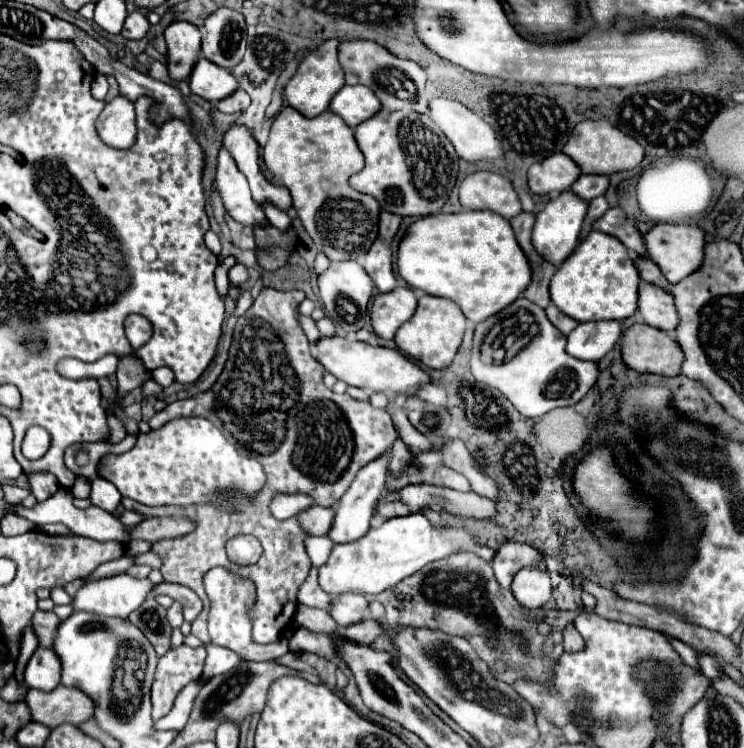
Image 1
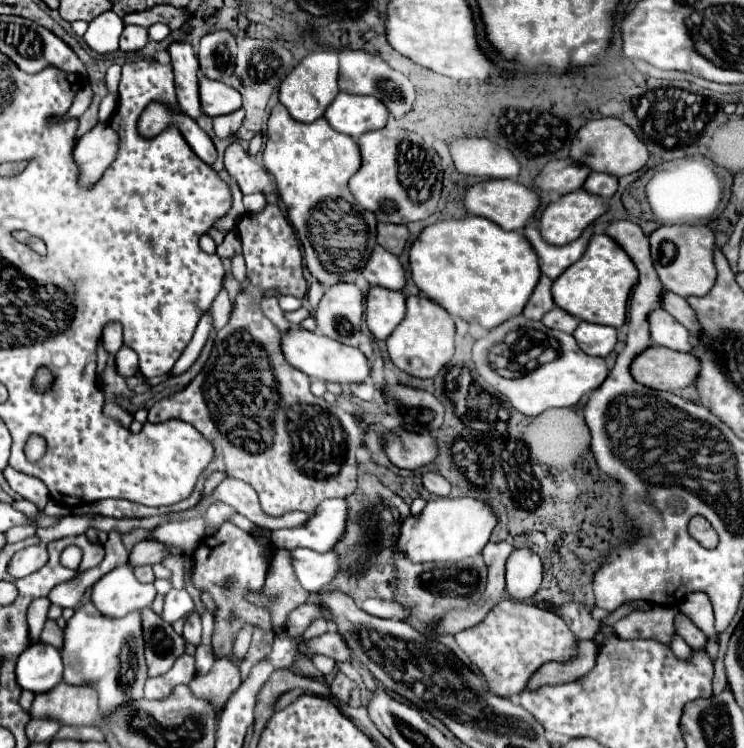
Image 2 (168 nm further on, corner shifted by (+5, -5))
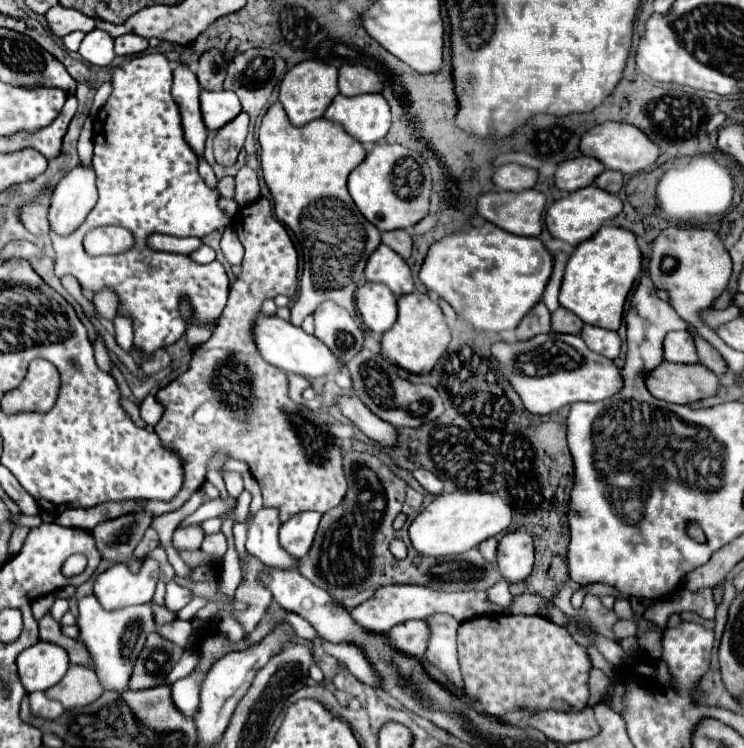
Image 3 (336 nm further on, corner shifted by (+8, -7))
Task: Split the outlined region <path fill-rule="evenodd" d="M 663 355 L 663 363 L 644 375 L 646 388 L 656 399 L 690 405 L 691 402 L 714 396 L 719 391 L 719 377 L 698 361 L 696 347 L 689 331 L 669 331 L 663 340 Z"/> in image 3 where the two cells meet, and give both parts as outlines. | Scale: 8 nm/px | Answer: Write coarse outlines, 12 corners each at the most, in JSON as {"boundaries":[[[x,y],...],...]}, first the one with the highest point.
{"boundaries":[[[669,331],[664,360],[699,363],[691,333]],[[663,360],[644,378],[648,392],[690,405],[719,391],[700,362]]]}

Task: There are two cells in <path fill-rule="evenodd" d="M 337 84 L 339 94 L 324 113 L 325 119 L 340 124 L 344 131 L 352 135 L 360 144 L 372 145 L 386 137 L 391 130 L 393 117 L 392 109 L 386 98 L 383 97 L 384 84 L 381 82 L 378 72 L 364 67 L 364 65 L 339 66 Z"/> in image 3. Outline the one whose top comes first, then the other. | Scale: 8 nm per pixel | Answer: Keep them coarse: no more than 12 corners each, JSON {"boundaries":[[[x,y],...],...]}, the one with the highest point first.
{"boundaries":[[[364,65],[339,66],[339,94],[383,94],[378,72]],[[383,94],[336,95],[324,113],[360,144],[391,130]]]}

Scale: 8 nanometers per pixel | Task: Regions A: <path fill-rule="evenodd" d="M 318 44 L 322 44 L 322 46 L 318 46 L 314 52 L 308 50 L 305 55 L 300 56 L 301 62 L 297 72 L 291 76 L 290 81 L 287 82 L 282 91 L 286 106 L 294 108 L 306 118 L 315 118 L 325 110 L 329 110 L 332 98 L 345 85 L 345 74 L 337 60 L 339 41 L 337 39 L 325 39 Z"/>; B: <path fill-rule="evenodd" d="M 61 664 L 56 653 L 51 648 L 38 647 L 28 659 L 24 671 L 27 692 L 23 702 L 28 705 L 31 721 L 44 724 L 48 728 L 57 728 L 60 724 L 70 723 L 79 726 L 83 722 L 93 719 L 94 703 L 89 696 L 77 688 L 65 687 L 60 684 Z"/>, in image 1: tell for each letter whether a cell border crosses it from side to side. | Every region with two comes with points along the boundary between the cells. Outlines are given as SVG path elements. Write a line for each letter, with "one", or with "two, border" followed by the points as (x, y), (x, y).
A: one
B: two, border (59, 683), (50, 691), (34, 688), (27, 689)

